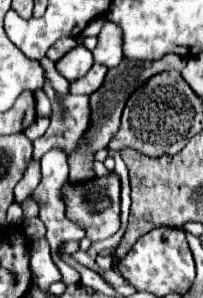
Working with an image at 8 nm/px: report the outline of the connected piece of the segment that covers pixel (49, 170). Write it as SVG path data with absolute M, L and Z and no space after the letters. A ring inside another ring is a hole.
M50 149L44 153L42 161L42 181L34 189L34 199L40 205L40 219L46 225L46 239L52 249L58 249L64 241L80 241L86 231L74 225L62 209L62 187L68 179L66 153L62 149Z

